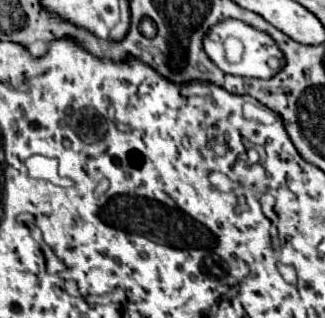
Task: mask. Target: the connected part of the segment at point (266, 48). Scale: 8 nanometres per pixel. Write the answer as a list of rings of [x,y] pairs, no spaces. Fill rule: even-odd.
[[[226,19],[218,25],[214,25],[206,39],[204,39],[204,49],[208,53],[208,57],[224,71],[224,73],[230,73],[230,75],[240,75],[240,77],[258,77],[258,79],[270,79],[278,73],[278,67],[282,67],[282,53],[278,51],[278,45],[262,31],[254,31],[254,27],[242,23],[242,21],[236,21],[236,19]],[[228,37],[234,37],[242,43],[242,55],[240,55],[240,61],[238,63],[230,63],[226,59],[226,51],[224,51],[224,41]]]

